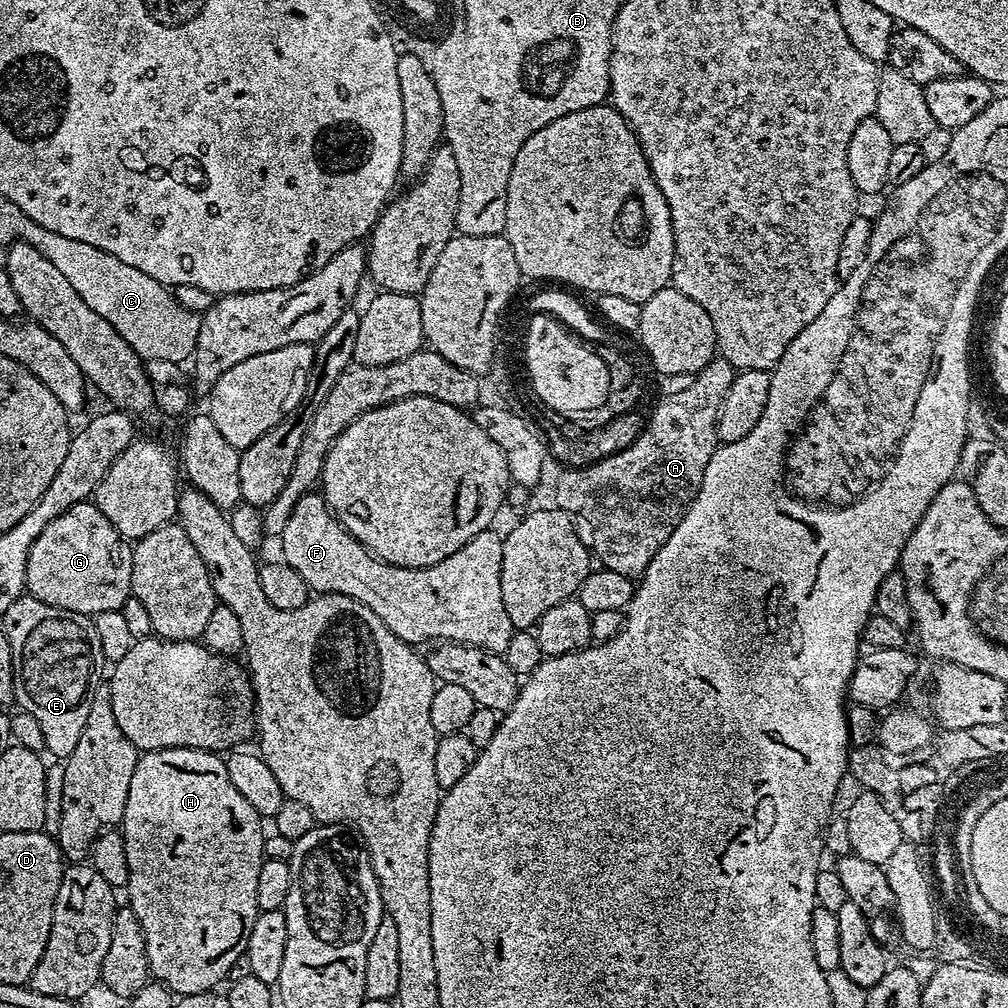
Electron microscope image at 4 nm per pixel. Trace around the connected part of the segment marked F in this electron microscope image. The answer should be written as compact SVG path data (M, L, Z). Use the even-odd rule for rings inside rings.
M309 494L294 506L278 544L284 551L283 563L298 570L313 593L342 594L370 606L391 632L413 646L419 640L432 640L428 642L469 644L502 654L510 642L514 629L502 606L504 542L499 531L478 533L462 550L429 568L399 568L367 552L336 521L323 495Z

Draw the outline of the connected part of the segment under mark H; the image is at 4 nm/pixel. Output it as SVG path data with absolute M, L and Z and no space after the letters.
M163 748L157 752L145 752L137 759L134 766L134 774L130 777L130 794L126 794L126 810L122 821L122 835L125 842L126 863L129 867L129 878L126 885L128 892L127 907L134 910L134 914L138 918L138 922L142 922L142 934L146 934L146 958L148 959L148 971L153 981L159 982L168 989L169 992L177 997L189 996L190 994L202 994L203 992L212 992L215 984L223 985L225 983L224 975L235 966L241 963L244 951L246 950L246 942L250 942L250 930L254 927L256 914L258 911L258 870L262 870L264 865L264 837L266 829L263 828L262 818L254 810L254 806L250 806L250 802L246 802L246 798L242 798L242 794L238 794L234 782L230 782L230 774L226 774L226 766L224 765L224 756L215 752L203 752L200 748Z

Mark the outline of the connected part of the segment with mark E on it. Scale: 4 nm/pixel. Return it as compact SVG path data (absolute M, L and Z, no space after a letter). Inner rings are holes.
M25 594L18 597L14 602L10 602L6 614L2 617L2 630L6 634L6 638L10 638L10 650L12 651L12 661L14 662L15 703L19 705L23 711L34 714L35 720L39 723L40 729L42 730L44 752L47 753L47 755L52 755L52 758L55 758L57 761L63 762L67 760L70 754L74 754L74 746L78 746L78 738L82 738L82 729L86 727L86 714L90 714L90 702L92 701L92 694L94 691L92 679L96 676L96 660L99 661L102 657L102 646L98 642L96 621L93 617L83 616L77 612L58 610L58 606L50 606L38 598Z

